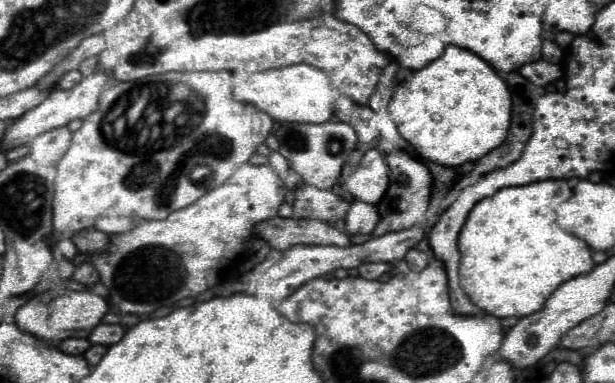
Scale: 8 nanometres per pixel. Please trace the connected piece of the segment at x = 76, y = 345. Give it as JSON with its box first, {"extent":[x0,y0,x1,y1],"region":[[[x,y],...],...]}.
{"extent":[59,338,91,354],"region":[[[69,338],[69,340],[59,342],[59,348],[65,354],[85,354],[89,346],[91,346],[91,342],[87,338]]]}

